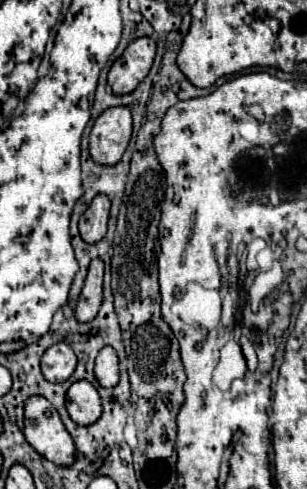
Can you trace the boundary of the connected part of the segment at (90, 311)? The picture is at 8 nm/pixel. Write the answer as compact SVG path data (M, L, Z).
M92 259L84 289L82 289L80 297L78 297L76 319L82 321L82 323L92 321L98 315L98 309L100 309L102 299L104 299L104 295L102 295L102 277L104 277L102 259Z

